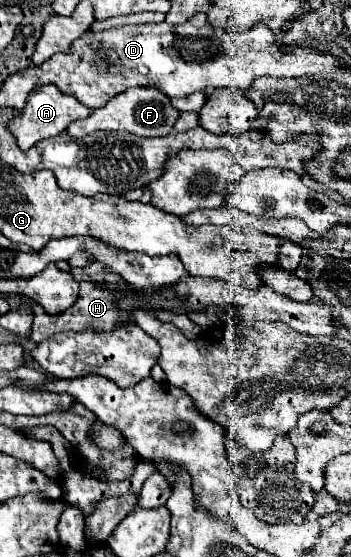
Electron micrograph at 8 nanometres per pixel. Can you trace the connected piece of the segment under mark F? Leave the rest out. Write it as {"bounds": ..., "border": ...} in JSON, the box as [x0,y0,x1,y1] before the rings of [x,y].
{"bounds":[68,86,178,140],"border":[[[136,86],[136,88],[130,88],[122,94],[118,94],[116,98],[110,98],[108,104],[102,108],[96,108],[92,112],[92,116],[72,122],[72,126],[68,126],[68,134],[76,140],[84,138],[96,130],[112,130],[112,132],[126,130],[136,136],[166,136],[172,132],[176,118],[178,118],[178,110],[172,108],[168,96],[164,96],[156,88]]]}

